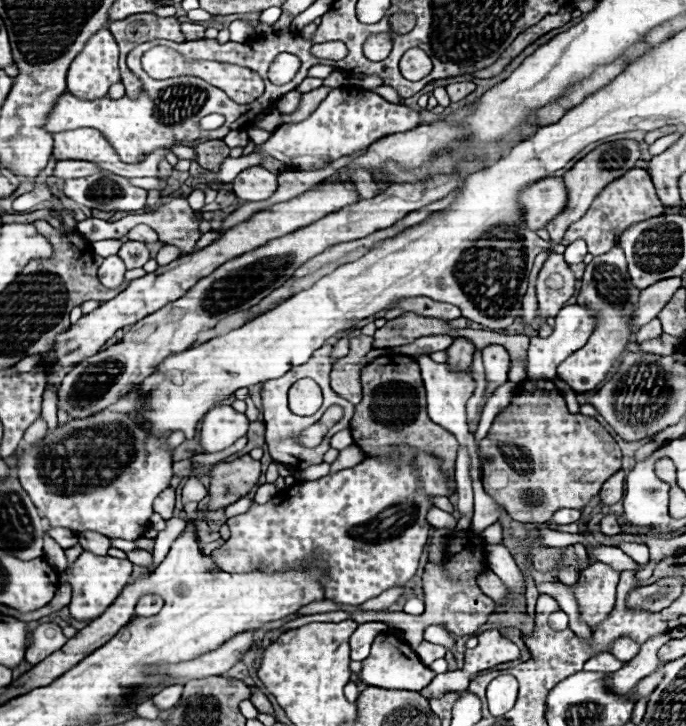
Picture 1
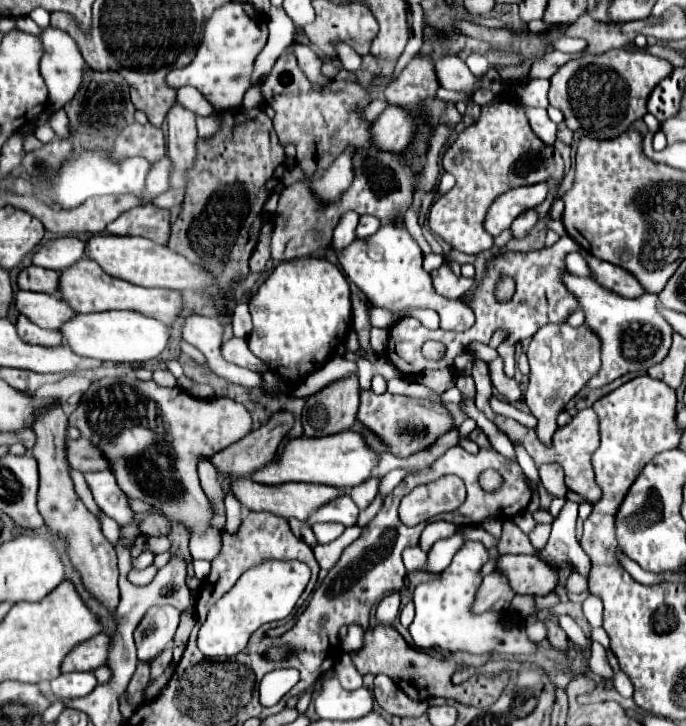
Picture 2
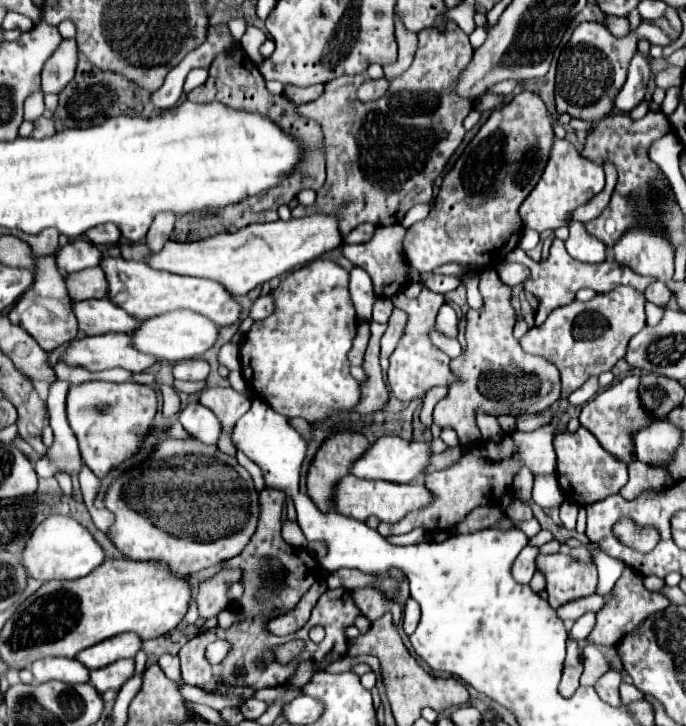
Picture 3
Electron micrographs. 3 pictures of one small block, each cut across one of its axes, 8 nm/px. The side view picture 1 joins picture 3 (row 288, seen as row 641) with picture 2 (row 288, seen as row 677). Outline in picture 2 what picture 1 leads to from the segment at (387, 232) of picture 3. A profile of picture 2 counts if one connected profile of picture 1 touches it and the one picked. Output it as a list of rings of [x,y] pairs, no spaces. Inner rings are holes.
[[[384,224],[378,234],[354,240],[342,256],[338,256],[346,276],[366,294],[374,306],[388,308],[394,314],[394,322],[402,320],[408,308],[434,308],[440,314],[440,328],[452,332],[466,332],[474,324],[474,312],[462,300],[448,300],[432,288],[432,278],[422,270],[422,250],[410,238],[404,228],[396,224]]]

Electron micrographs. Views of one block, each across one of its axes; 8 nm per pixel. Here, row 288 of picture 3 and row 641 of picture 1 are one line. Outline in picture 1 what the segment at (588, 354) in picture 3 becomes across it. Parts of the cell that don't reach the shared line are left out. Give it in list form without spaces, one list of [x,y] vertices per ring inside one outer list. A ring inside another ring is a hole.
[[[624,636],[622,640],[614,640],[610,652],[618,658],[618,660],[632,660],[638,654],[640,644],[634,644],[634,640],[628,640],[628,636]]]

